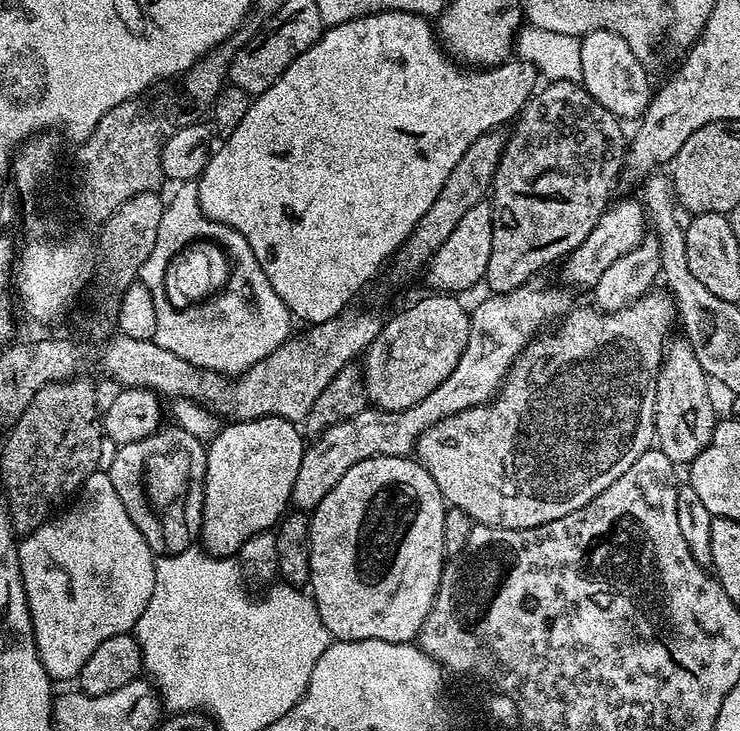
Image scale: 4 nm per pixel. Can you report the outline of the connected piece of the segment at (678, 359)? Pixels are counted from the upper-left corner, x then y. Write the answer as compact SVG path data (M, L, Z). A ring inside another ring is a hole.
M687 338L673 339L667 349L664 361L660 364L660 373L656 376L656 438L660 452L666 454L677 466L688 466L710 442L718 423L716 408L712 405L712 392L708 389L710 378L702 370L694 350Z

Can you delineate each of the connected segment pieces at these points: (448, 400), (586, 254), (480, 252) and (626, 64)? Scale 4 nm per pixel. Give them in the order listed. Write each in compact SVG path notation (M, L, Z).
M529 282L513 292L485 295L485 300L476 309L471 309L468 317L470 334L466 350L462 350L462 358L458 358L458 366L450 378L426 394L422 402L401 412L387 412L369 406L354 414L354 418L338 422L315 437L302 454L302 466L298 466L298 478L294 478L292 504L300 510L316 508L318 502L322 502L322 498L338 486L342 474L346 474L350 466L371 456L411 457L418 438L426 429L436 427L442 418L450 418L492 399L500 391L504 376L512 369L513 362L520 357L520 351L549 326L555 325L558 318L567 316L574 307L573 293L567 287L559 283L536 283Z
M639 199L618 200L609 203L608 207L605 208L603 214L598 218L596 228L590 230L586 242L582 242L582 246L578 246L564 257L562 261L564 269L561 270L561 278L559 277L559 279L565 285L571 286L573 289L591 290L595 288L598 278L602 278L603 272L612 263L618 262L618 258L622 258L627 252L634 250L634 246L638 246L645 240L646 213L643 203Z
M489 201L476 203L465 213L449 238L429 260L424 274L433 291L444 294L461 294L484 280L490 262L493 242L493 214Z
M599 28L593 32L588 32L580 40L580 49L582 50L582 83L587 92L602 106L606 106L606 110L610 110L619 116L621 121L635 121L643 116L648 109L648 101L651 100L654 91L653 85L648 85L648 72L645 61L638 58L638 54L634 54L634 50L630 50L630 46L626 46L626 38L618 38L618 34L614 34L605 28Z

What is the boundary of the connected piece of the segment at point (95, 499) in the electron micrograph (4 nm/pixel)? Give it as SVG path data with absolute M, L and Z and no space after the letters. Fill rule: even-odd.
M104 470L92 472L90 478L86 478L86 482L80 487L78 495L63 511L45 520L40 527L27 533L19 541L18 562L20 563L22 582L26 590L26 602L34 626L34 638L38 646L40 661L45 670L48 671L49 676L56 682L60 682L60 680L75 681L80 675L82 666L86 666L90 654L94 654L94 650L98 650L98 646L102 646L102 642L106 642L106 638L131 633L135 629L138 618L142 618L142 610L146 610L146 602L150 602L150 594L154 594L154 574L156 573L154 554L150 550L146 538L142 538L138 526L134 526L134 522L130 522L130 514L126 514L126 506L122 506L122 498L118 498L118 490L114 490L114 482L110 482L107 471Z

